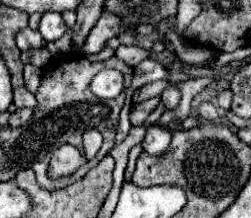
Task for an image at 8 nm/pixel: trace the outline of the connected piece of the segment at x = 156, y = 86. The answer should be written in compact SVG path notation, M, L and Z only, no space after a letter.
M158 80L155 82L147 83L138 90L136 90L132 96L133 103L141 103L145 100L155 96L155 92L163 92L163 88L170 84L168 80Z

